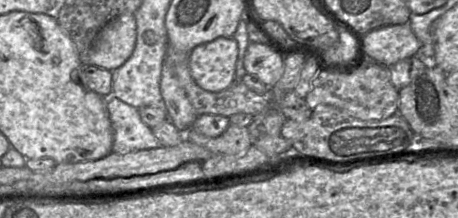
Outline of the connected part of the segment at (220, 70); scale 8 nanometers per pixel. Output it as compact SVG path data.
M218 37L191 50L190 73L204 90L219 92L235 80L238 43L233 37Z

